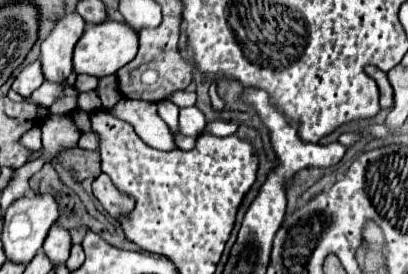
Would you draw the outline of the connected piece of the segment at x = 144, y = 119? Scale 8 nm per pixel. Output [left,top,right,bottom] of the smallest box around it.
[110,99,172,151]

